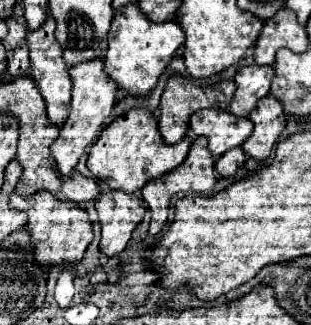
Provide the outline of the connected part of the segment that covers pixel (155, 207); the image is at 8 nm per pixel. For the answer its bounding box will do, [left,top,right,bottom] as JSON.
[141,137,217,235]

